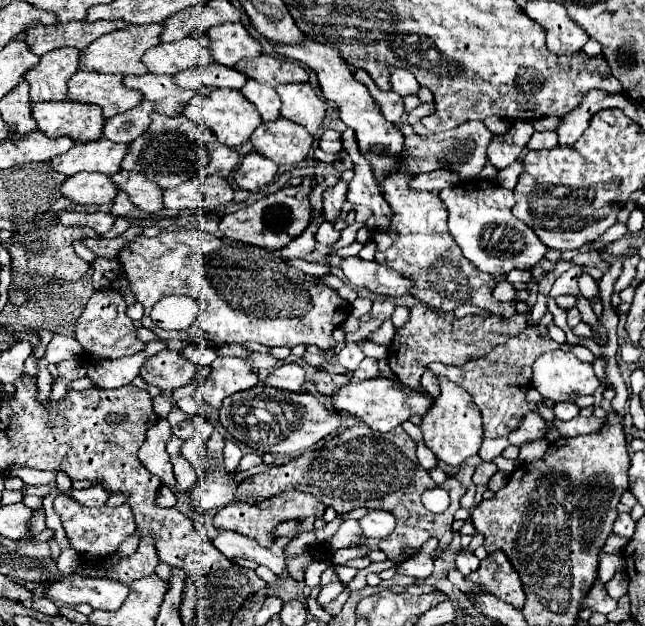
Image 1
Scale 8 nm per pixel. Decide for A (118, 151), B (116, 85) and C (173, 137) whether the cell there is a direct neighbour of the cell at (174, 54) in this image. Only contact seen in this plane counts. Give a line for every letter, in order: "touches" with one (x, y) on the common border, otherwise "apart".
A: apart
B: apart
C: apart

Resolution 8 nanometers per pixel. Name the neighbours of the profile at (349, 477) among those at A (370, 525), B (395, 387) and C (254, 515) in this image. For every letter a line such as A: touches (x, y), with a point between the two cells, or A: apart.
A: touches (392, 514)
B: touches (381, 431)
C: touches (276, 495)

